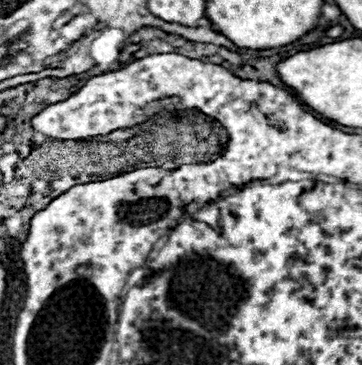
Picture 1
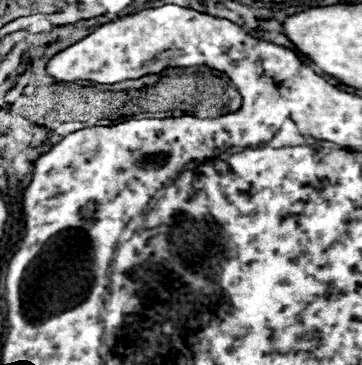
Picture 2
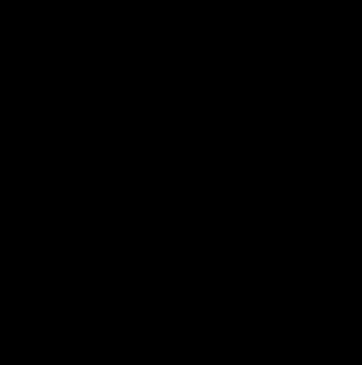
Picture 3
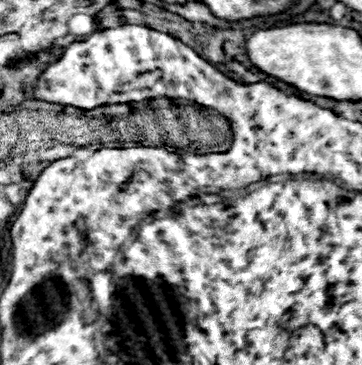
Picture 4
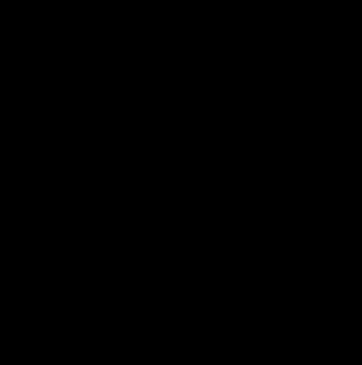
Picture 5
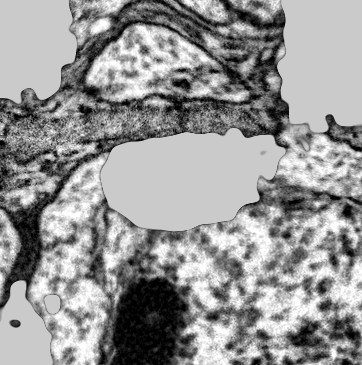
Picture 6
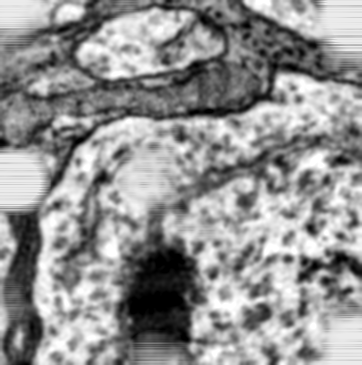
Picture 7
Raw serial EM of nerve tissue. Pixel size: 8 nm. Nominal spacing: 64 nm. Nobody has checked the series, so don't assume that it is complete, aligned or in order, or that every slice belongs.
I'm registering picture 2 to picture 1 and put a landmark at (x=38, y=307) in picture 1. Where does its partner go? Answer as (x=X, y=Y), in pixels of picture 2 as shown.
(x=30, y=248)

